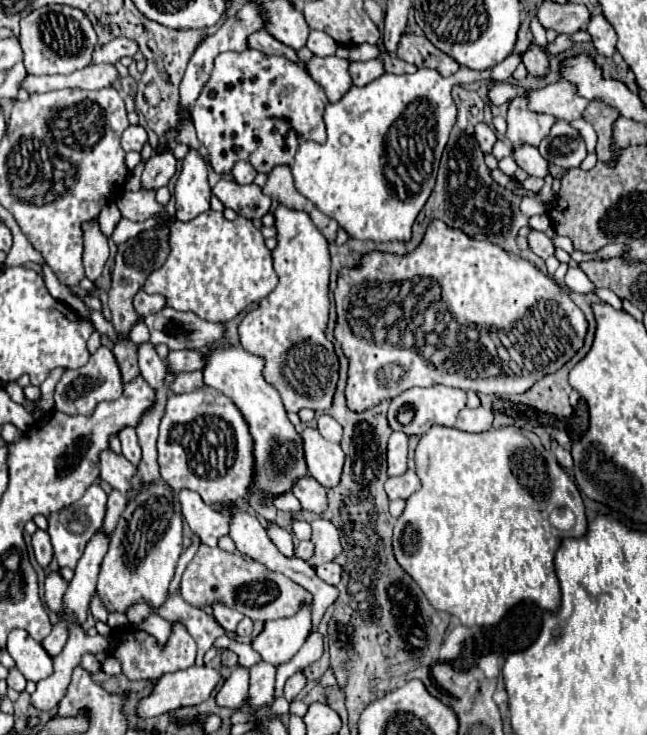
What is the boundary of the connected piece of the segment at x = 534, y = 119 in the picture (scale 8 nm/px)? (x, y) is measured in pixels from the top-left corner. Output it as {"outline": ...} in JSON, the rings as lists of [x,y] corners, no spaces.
{"outline":[[[518,97],[518,99],[510,101],[506,121],[508,121],[506,137],[510,139],[512,147],[518,149],[522,145],[538,147],[540,141],[550,133],[550,127],[554,125],[556,119],[550,115],[540,115],[540,113],[528,111],[526,101],[522,101]]]}

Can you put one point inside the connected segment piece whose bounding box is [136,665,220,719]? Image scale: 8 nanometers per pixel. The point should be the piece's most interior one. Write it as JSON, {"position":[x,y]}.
{"position":[193,685]}

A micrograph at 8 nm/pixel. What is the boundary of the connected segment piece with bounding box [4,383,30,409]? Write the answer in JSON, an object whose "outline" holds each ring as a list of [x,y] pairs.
{"outline":[[[6,383],[4,389],[6,389],[6,393],[10,395],[12,401],[16,401],[16,403],[20,403],[20,405],[26,405],[26,407],[30,409],[30,403],[24,399],[24,393],[22,393],[22,387],[20,387],[20,385],[16,385],[16,383]]]}

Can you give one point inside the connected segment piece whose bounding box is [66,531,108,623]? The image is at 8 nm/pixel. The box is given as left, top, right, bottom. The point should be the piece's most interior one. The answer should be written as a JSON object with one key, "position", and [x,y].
{"position":[81,589]}

